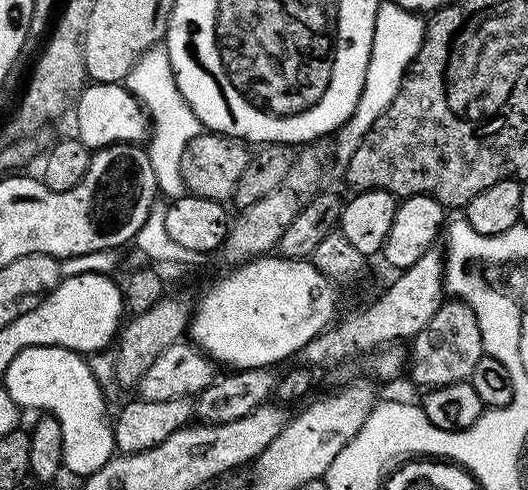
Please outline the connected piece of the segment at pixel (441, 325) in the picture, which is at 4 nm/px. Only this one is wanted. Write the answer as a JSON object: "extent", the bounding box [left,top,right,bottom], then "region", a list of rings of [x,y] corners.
{"extent":[410,298,486,390],"region":[[[459,298],[445,299],[438,314],[410,341],[410,376],[420,390],[450,386],[468,380],[478,358],[486,355],[476,312]]]}

